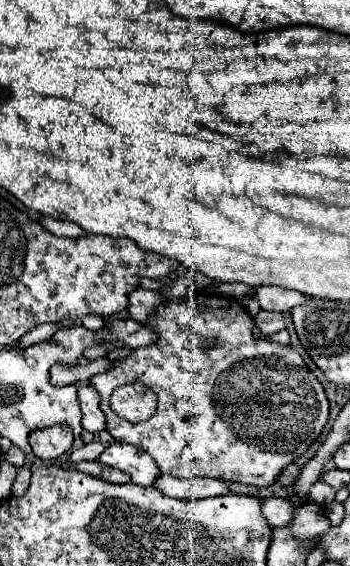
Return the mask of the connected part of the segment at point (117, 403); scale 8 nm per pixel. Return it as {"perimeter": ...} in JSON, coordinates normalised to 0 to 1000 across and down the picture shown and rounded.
{"perimeter":[[[366,677],[323,693],[314,716],[334,733],[357,737],[363,744],[414,744],[443,730],[449,705],[420,684]]]}

